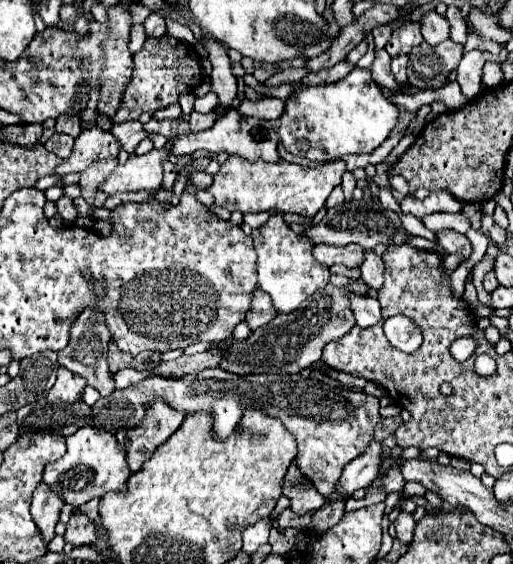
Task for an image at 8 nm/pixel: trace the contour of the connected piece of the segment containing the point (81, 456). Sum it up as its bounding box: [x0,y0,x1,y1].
[44,425,130,507]

